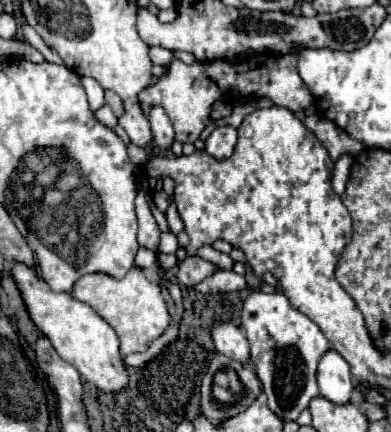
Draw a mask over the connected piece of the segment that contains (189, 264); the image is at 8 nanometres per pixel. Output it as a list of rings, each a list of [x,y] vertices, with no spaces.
[[[191,255],[191,257],[187,257],[185,261],[179,263],[177,279],[185,287],[193,287],[193,285],[201,283],[205,277],[209,277],[215,271],[217,271],[217,267],[213,263],[201,259],[199,255]]]

